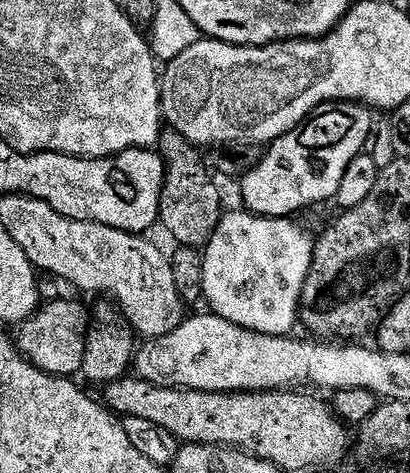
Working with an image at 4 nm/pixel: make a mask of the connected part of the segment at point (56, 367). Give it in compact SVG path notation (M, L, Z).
M49 300L37 313L20 327L21 335L16 335L18 350L45 374L54 374L57 378L69 378L76 375L83 364L85 345L91 329L91 314L85 311L81 302Z

